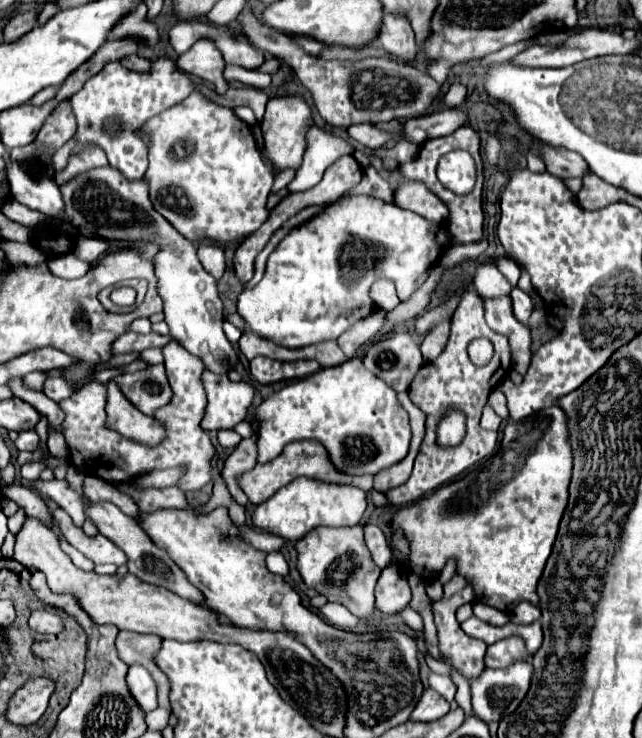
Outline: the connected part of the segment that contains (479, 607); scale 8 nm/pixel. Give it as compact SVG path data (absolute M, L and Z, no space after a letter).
M475 602L473 604L473 614L479 620L483 620L487 624L493 624L493 626L503 626L503 624L509 622L509 618L507 618L505 612L497 610L497 608L491 608L489 604L483 604L483 602Z

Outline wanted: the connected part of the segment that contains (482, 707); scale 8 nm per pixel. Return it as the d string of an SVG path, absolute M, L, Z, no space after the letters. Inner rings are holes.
M515 662L503 670L485 668L479 680L471 682L475 716L489 722L511 714L527 694L531 674L531 662Z

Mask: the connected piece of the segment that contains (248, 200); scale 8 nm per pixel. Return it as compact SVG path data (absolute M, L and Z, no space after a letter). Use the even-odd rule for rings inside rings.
M193 92L181 104L153 116L135 132L145 134L149 140L149 168L145 178L153 208L165 216L181 236L191 242L201 238L229 242L249 236L267 220L265 202L273 186L273 174L259 156L251 128L239 120L231 108L215 104L201 92Z

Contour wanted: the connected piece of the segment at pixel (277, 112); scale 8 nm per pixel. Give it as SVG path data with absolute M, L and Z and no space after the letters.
M279 96L267 102L267 112L261 122L263 138L265 138L265 152L273 166L279 168L299 168L303 160L303 152L307 148L307 132L315 126L311 118L311 108L303 96Z

